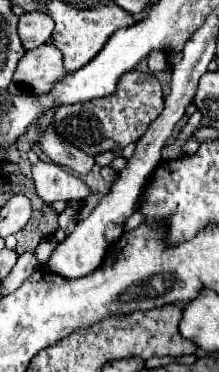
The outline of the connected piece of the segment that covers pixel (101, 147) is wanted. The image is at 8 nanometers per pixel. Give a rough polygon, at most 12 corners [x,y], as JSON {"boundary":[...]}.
{"boundary":[[123,73],[115,93],[61,105],[53,125],[89,155],[137,143],[163,111],[159,81]]}

